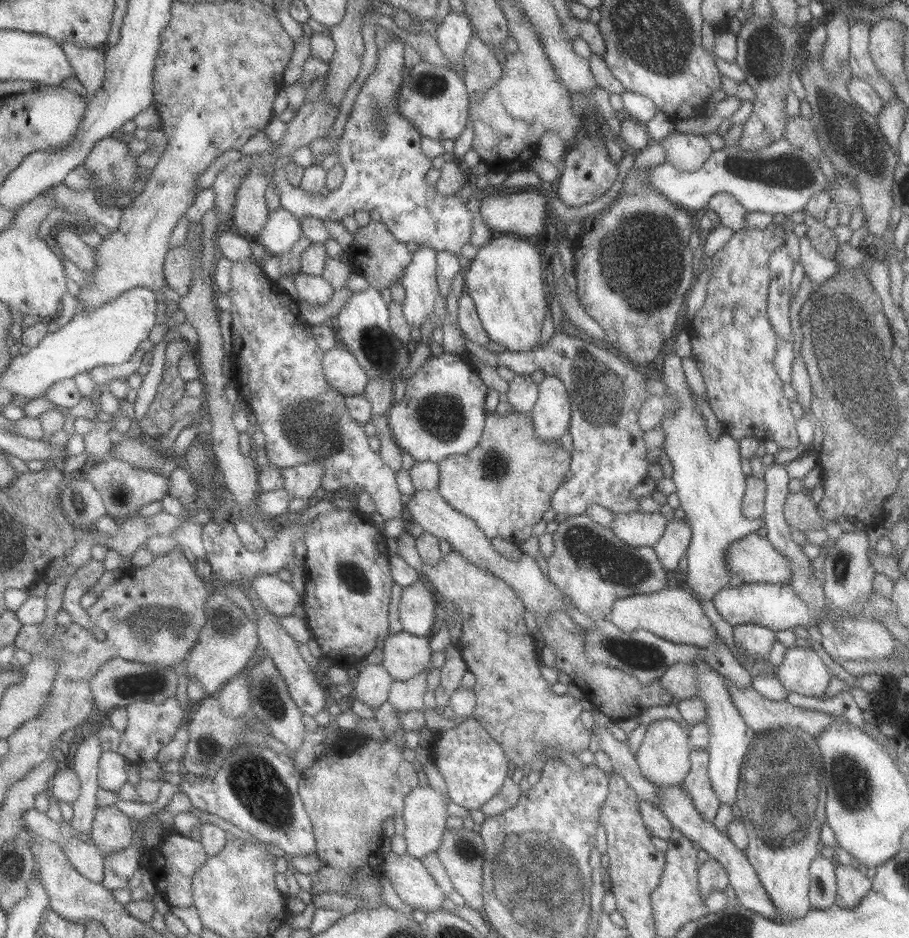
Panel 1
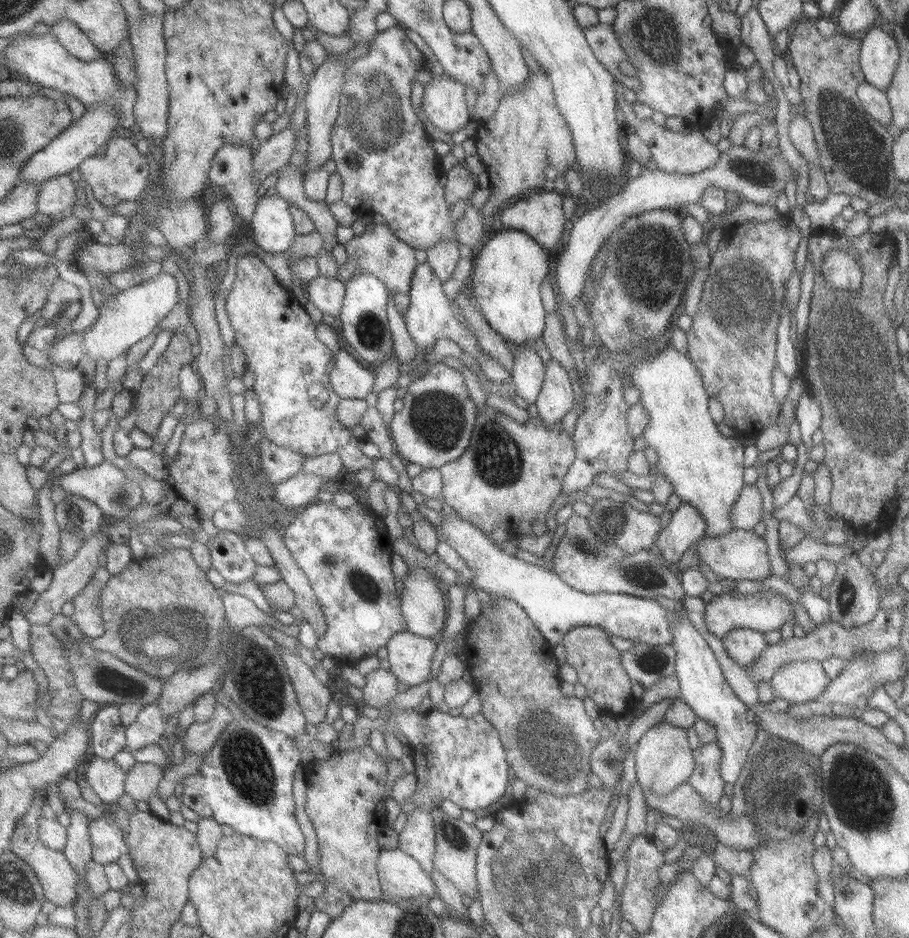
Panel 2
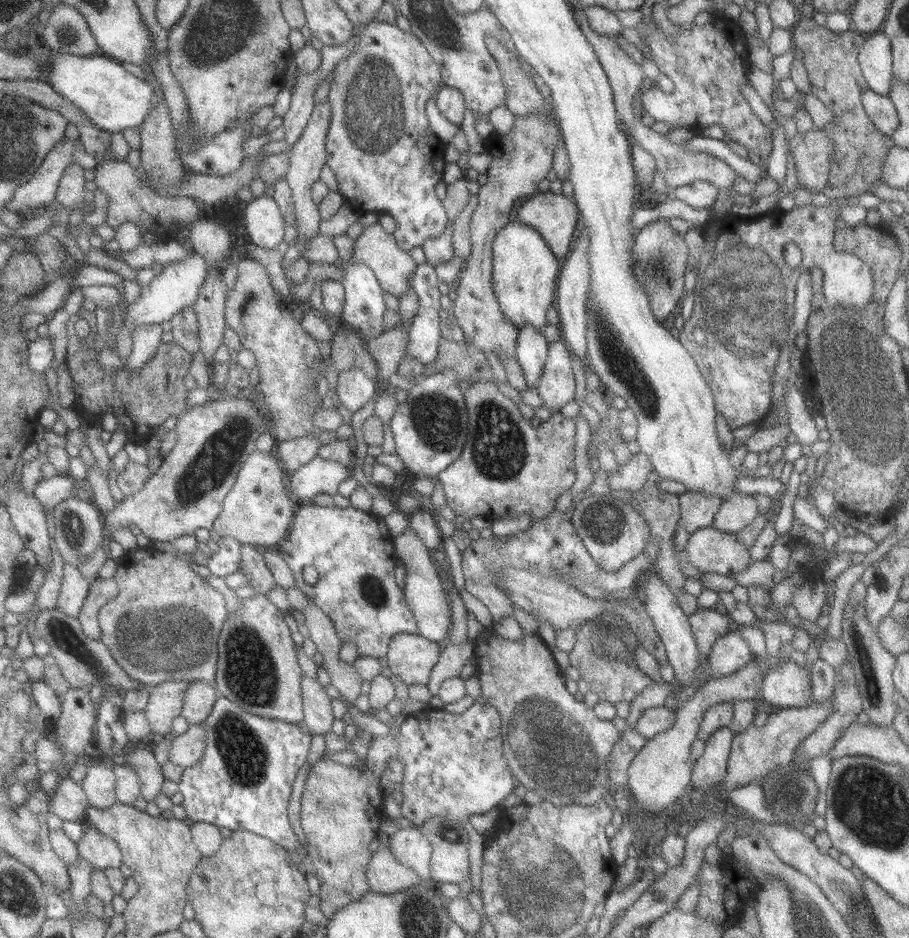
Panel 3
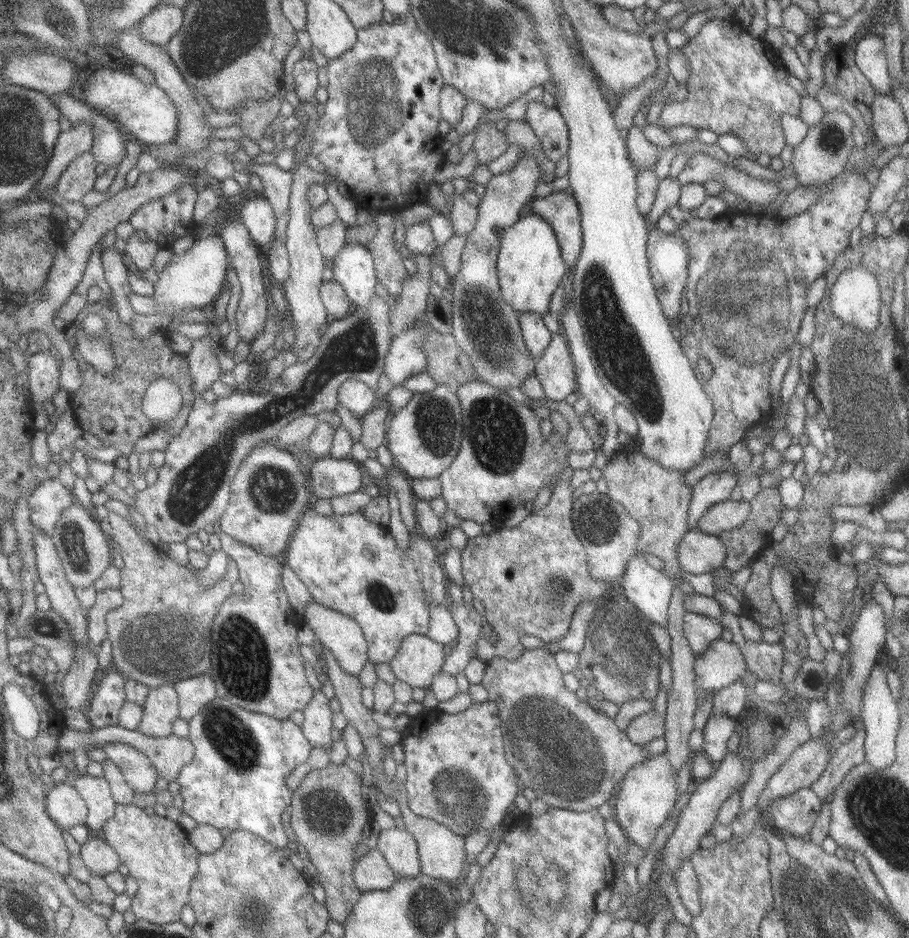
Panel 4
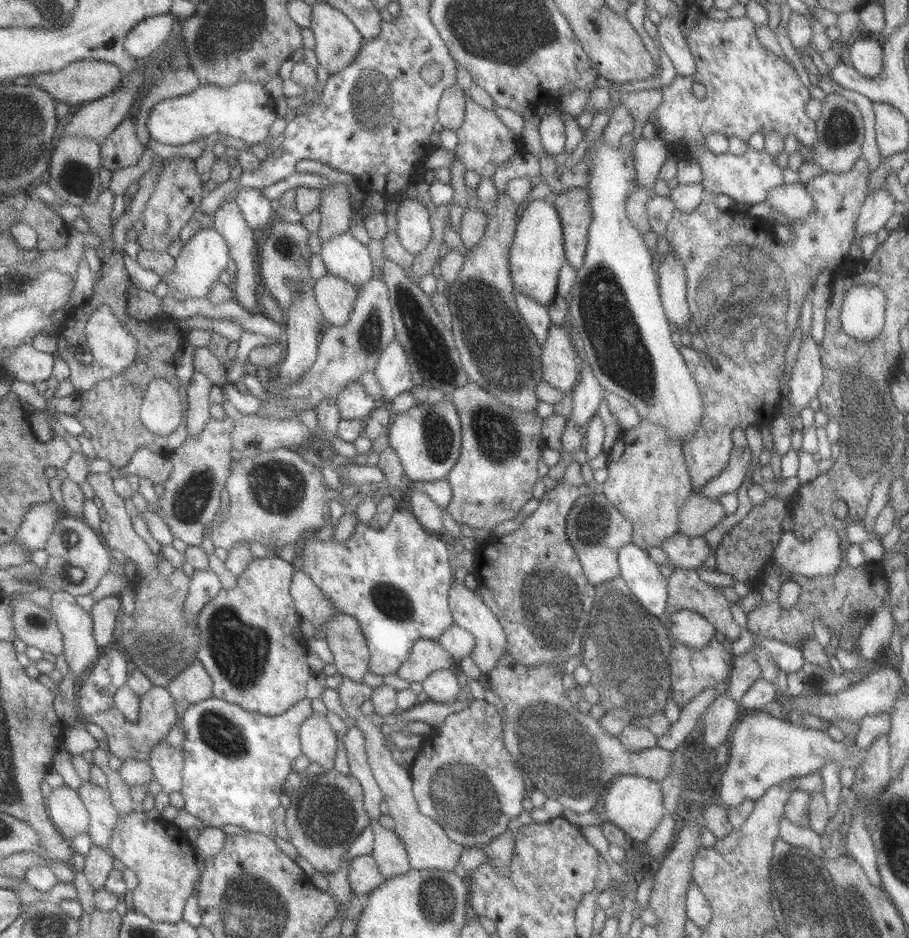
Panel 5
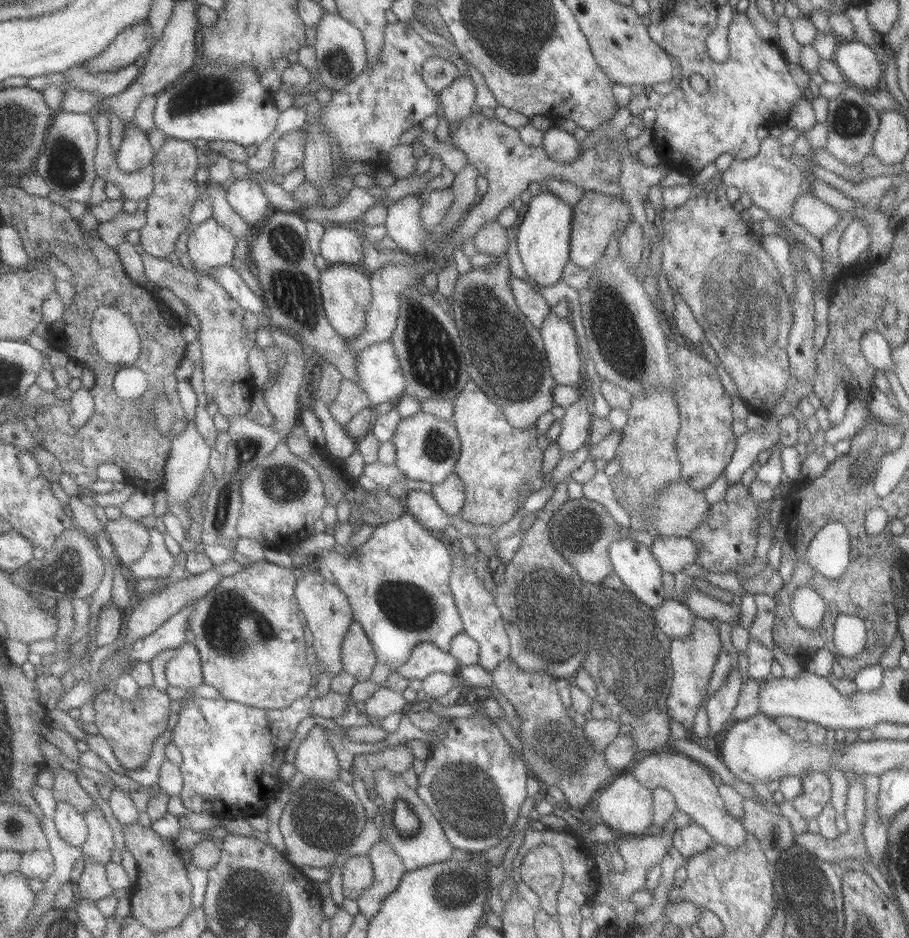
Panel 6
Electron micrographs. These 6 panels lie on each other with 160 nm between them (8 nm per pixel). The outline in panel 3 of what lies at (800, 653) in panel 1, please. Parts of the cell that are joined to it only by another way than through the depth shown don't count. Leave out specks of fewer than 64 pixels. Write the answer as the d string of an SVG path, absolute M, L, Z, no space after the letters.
M791 660L773 666L765 674L758 693L767 705L780 709L811 705L809 675Z

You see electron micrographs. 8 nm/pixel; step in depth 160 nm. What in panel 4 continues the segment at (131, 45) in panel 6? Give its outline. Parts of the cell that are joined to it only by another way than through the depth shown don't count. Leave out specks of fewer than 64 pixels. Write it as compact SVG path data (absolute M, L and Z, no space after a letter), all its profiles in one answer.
M160 5L140 24L141 36L157 46L165 46L181 30L184 10L176 6Z

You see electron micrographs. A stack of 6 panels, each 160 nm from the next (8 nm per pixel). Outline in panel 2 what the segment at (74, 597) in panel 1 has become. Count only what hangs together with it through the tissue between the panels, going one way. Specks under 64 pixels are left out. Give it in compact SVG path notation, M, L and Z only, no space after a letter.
M99 567L91 582L73 599L75 614L72 619L89 639L102 637L106 633L102 617L102 590L112 577L106 567Z

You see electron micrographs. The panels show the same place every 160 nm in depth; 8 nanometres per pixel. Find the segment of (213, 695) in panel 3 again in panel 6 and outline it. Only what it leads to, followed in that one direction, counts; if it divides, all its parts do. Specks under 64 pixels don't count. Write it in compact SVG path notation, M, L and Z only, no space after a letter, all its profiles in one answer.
M183 643L167 664L167 684L173 688L191 689L204 684L202 657L194 643Z

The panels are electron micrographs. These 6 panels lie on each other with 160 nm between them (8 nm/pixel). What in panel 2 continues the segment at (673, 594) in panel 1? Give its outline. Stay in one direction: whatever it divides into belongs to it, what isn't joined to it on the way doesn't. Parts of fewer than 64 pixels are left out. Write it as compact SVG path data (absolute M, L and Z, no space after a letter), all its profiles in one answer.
M457 513L454 516L442 514L442 517L446 519L445 524L441 523L437 526L437 529L441 530L446 542L464 558L469 568L473 570L475 575L473 588L479 588L479 590L489 595L500 596L520 604L531 617L531 620L534 621L535 626L542 632L542 635L554 647L564 640L564 636L569 631L585 625L604 628L613 636L619 636L619 638L631 640L634 643L642 642L649 645L670 644L670 624L674 621L674 612L666 611L655 602L654 598L649 599L617 593L591 594L581 592L579 589L574 589L570 584L567 584L555 571L545 570L541 566L516 558L512 552L507 550L499 550L488 533L485 533L471 521L461 518Z

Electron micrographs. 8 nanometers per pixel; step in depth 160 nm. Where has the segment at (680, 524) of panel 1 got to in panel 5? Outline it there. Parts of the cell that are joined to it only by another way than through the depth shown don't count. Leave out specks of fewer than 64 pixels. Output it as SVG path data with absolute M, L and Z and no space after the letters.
M747 446L733 449L723 471L709 482L706 482L700 488L698 494L716 500L721 495L731 491L736 492L741 482L743 482L743 478L754 465L749 451Z

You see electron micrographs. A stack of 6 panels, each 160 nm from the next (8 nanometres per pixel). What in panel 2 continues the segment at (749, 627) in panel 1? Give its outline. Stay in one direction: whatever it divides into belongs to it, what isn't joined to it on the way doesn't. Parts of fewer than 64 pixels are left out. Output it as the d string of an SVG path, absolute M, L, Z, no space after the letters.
M748 628L730 630L723 635L721 644L727 657L743 668L751 665L768 645L763 633Z

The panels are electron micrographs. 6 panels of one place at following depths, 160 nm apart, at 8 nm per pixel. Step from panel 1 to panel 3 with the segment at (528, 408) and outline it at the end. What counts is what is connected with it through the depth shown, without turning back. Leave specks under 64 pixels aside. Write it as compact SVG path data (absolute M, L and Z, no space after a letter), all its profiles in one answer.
M523 326L518 337L516 359L523 367L530 388L536 387L545 366L550 346L543 332L533 326Z

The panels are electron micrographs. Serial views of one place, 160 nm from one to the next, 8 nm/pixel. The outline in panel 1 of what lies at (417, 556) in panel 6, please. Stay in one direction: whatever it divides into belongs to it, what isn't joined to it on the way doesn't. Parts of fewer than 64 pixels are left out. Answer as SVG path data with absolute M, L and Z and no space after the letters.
M335 509L315 516L304 532L303 541L306 546L303 563L308 586L303 606L308 628L321 646L324 657L334 666L351 668L355 662L363 661L373 652L379 640L384 642L393 634L389 632L389 606L391 590L396 582L391 574L389 556L392 553L386 536L375 528L369 514Z

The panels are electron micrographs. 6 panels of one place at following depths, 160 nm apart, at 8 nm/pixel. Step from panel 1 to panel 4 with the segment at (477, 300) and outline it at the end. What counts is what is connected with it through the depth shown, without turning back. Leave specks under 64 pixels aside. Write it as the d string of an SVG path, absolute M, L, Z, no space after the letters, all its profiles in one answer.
M532 212L511 229L501 233L501 251L497 268L502 286L502 296L521 315L533 312L545 316L552 306L555 290L569 271L563 260L562 248L551 224Z

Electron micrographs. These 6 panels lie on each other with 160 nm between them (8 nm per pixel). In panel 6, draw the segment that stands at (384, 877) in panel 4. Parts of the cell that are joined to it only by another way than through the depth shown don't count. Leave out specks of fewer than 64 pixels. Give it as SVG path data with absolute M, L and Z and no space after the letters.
M352 855L341 867L342 892L346 898L358 898L374 883L374 864L369 855Z

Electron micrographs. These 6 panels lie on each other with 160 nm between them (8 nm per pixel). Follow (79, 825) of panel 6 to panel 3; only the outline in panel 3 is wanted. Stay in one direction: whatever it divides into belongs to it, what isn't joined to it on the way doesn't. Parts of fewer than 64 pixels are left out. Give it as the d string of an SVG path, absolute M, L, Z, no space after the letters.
M67 777L58 781L50 806L50 812L63 821L82 822L90 805L83 785Z

